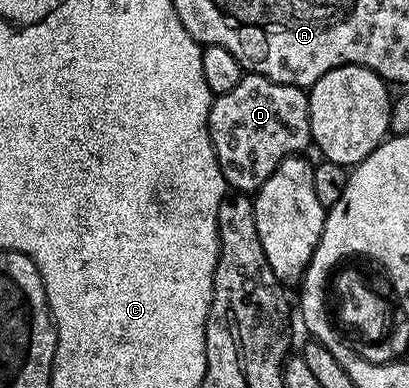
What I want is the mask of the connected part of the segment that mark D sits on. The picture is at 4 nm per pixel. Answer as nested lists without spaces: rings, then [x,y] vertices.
[[[245,74],[229,94],[212,99],[207,125],[228,189],[254,194],[285,158],[306,153],[306,148],[312,147],[307,98],[304,89],[292,84]]]

